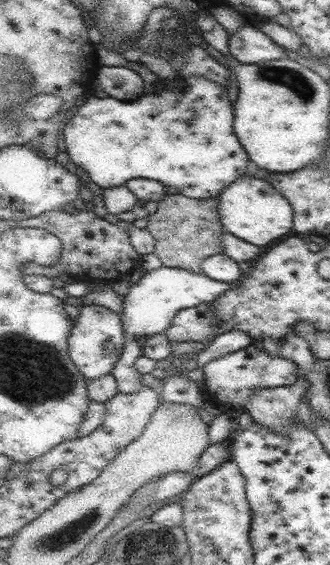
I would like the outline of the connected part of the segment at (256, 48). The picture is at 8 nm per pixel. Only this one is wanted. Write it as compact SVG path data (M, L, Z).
M251 25L242 27L241 31L237 31L237 33L230 33L228 38L228 47L232 56L246 64L285 58L288 57L286 52L291 51L275 43L275 41L273 41L267 33L261 31L261 29L257 29L257 27Z

